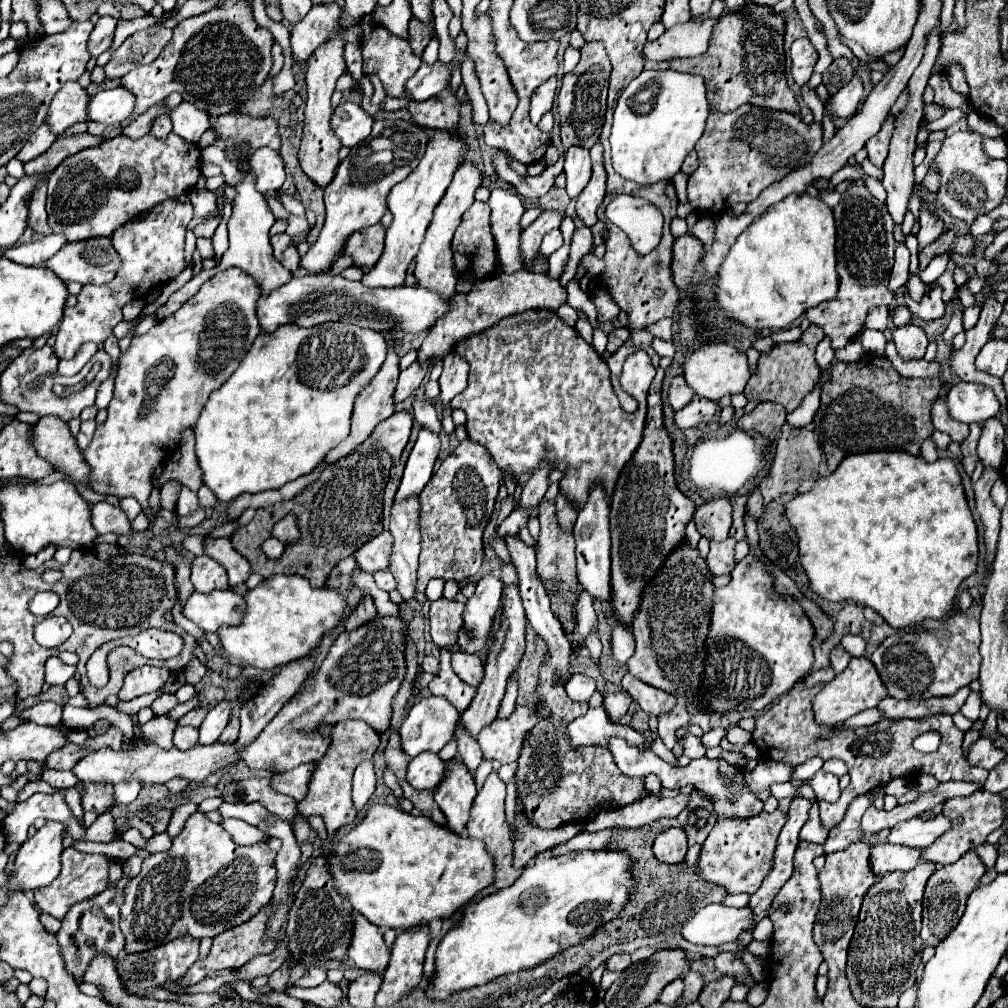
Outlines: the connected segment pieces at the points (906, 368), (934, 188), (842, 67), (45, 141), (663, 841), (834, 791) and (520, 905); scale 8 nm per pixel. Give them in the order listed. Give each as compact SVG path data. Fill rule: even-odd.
M887 334L887 346L885 346L885 356L893 362L895 370L905 376L905 378L937 378L939 376L939 362L927 362L927 360L905 360L897 356L895 344L889 340Z
M929 169L921 184L930 192L937 192L940 185L940 175L938 171L936 169Z
M841 56L841 58L835 58L831 66L823 72L823 84L827 86L829 94L837 94L843 88L843 84L851 80L851 76L853 76L853 66L847 58Z
M43 124L41 128L39 128L39 132L35 132L27 142L25 142L25 146L17 152L17 160L21 160L21 162L29 162L29 160L33 160L33 158L37 158L37 156L41 156L43 152L47 152L47 148L53 144L53 140L55 140L55 136L49 132L49 128Z
M667 828L657 834L653 842L653 854L663 864L681 864L687 852L687 838L683 828Z
M819 770L811 780L809 786L815 790L817 800L827 800L827 802L835 802L839 798L839 778L835 774L823 772Z
M583 850L583 852L571 852L571 854L563 854L563 856L553 856L553 858L537 858L535 862L531 862L523 874L515 880L513 886L509 888L503 888L499 892L493 892L485 898L481 898L477 904L469 904L463 912L463 918L457 926L453 926L439 942L437 946L437 952L435 952L435 972L433 972L433 978L427 986L427 996L431 1000L447 1000L451 994L457 994L461 990L469 990L469 988L475 988L475 986L483 986L503 974L511 974L511 972L519 972L519 970L527 970L527 968L535 968L539 966L541 962L545 962L547 958L555 956L557 952L561 950L567 950L569 946L575 946L575 944L583 944L603 922L609 922L617 916L617 912L621 912L623 904L627 904L627 896L631 892L631 880L627 880L627 856L623 856L623 852L591 852L591 850Z

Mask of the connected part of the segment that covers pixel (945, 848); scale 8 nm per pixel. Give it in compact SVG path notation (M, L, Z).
M984 790L977 791L971 796L965 798L951 798L943 804L943 814L949 820L961 820L961 824L953 824L945 834L941 834L931 846L921 850L921 858L925 862L933 862L937 868L945 866L945 864L953 864L957 862L967 850L983 844L987 840L987 836L1001 828L1005 817L1003 809L1004 798L1000 794L993 794Z

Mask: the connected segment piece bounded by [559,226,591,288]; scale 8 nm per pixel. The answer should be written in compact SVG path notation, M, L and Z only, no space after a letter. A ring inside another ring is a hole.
M585 226L575 228L573 238L571 238L569 260L567 260L565 270L563 270L561 278L559 278L559 282L561 282L561 286L563 286L563 288L567 288L567 284L573 280L573 276L575 276L575 272L577 272L577 266L579 266L581 258L589 252L589 248L591 248L591 230L589 230L589 228L585 228Z

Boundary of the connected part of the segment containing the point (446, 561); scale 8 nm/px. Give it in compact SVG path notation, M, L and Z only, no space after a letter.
M463 440L451 456L443 460L431 476L421 500L421 554L417 570L417 592L425 592L431 578L467 580L475 576L483 562L483 530L491 518L495 496L501 482L501 472L491 454L473 440Z

